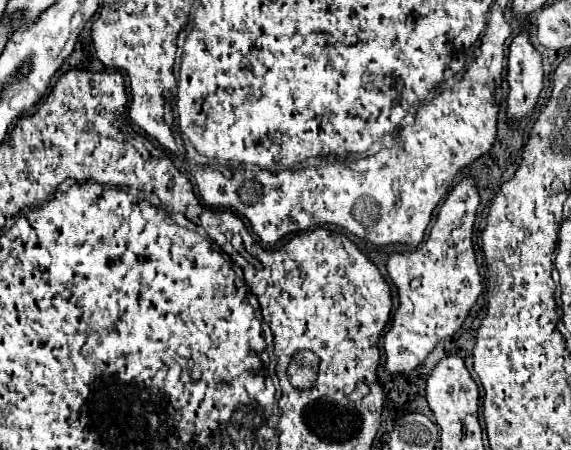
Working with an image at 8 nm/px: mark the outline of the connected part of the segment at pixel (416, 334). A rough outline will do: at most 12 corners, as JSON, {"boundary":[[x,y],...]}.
{"boundary":[[470,178],[428,242],[392,254],[386,370],[408,374],[482,294]]}

